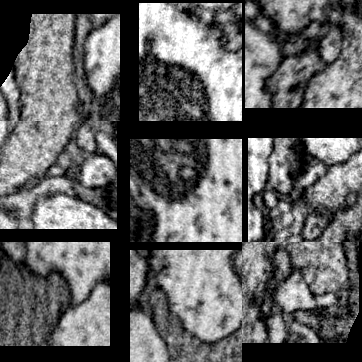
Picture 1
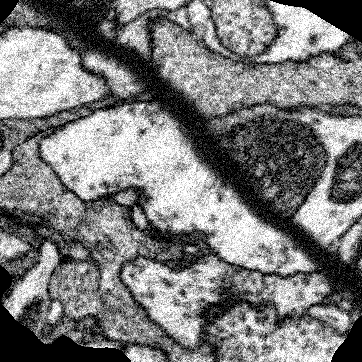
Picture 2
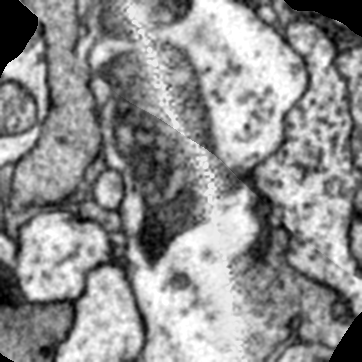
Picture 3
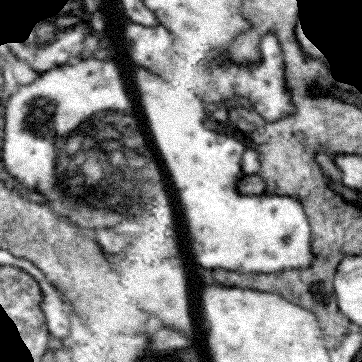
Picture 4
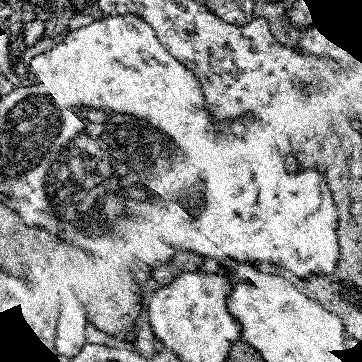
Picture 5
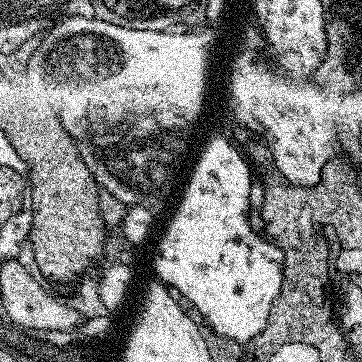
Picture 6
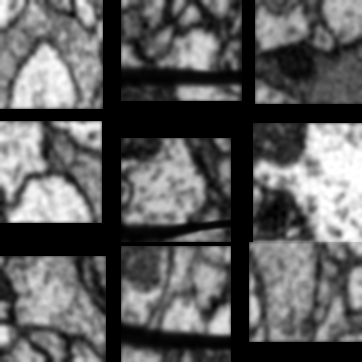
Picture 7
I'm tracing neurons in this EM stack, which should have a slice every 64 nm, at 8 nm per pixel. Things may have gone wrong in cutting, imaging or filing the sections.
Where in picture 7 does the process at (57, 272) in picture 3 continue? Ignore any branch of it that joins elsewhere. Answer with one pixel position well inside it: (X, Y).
(356, 0)

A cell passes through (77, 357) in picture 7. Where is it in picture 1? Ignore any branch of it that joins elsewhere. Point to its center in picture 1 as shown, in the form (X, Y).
(293, 294)

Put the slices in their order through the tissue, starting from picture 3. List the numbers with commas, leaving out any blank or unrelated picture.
3, 5, 6, 2, 4, 1, 7

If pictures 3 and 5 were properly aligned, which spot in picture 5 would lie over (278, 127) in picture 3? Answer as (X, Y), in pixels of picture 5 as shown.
(176, 68)

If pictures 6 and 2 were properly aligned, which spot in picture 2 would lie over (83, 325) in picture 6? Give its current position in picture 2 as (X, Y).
(118, 16)

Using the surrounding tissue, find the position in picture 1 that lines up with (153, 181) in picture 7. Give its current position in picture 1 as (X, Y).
(356, 55)

